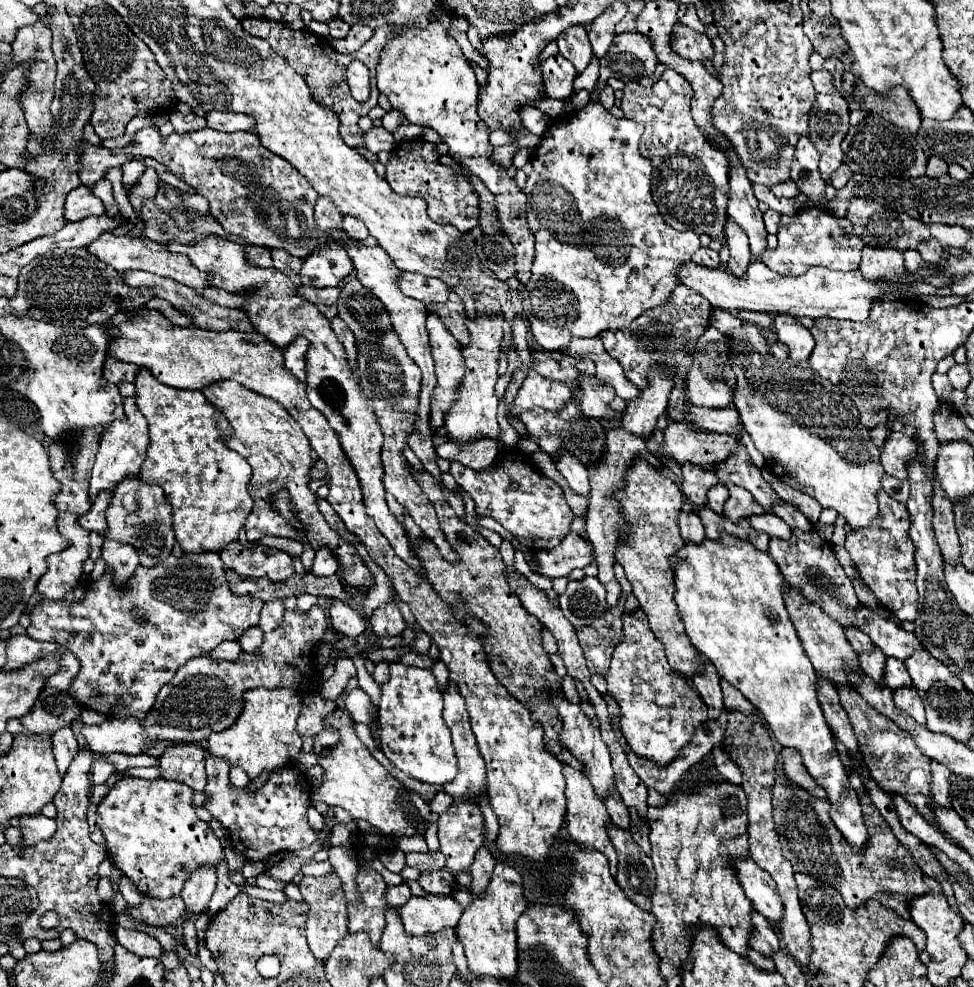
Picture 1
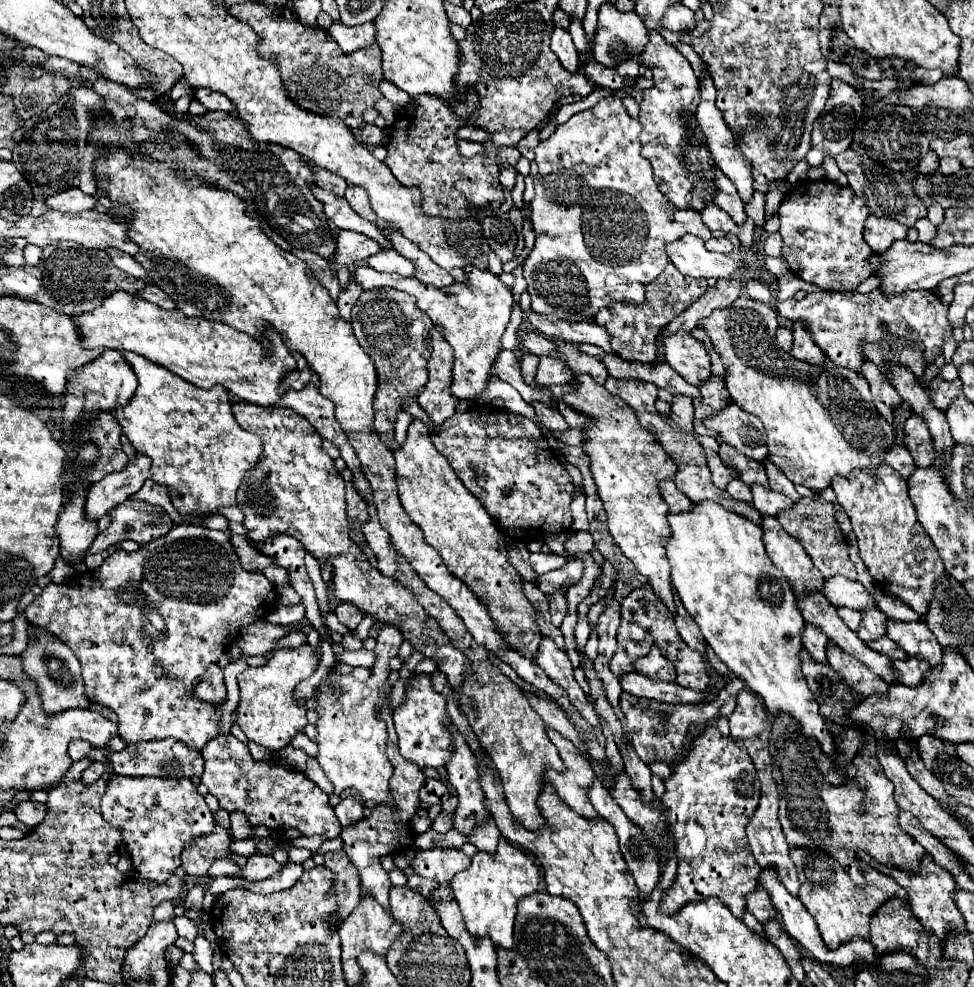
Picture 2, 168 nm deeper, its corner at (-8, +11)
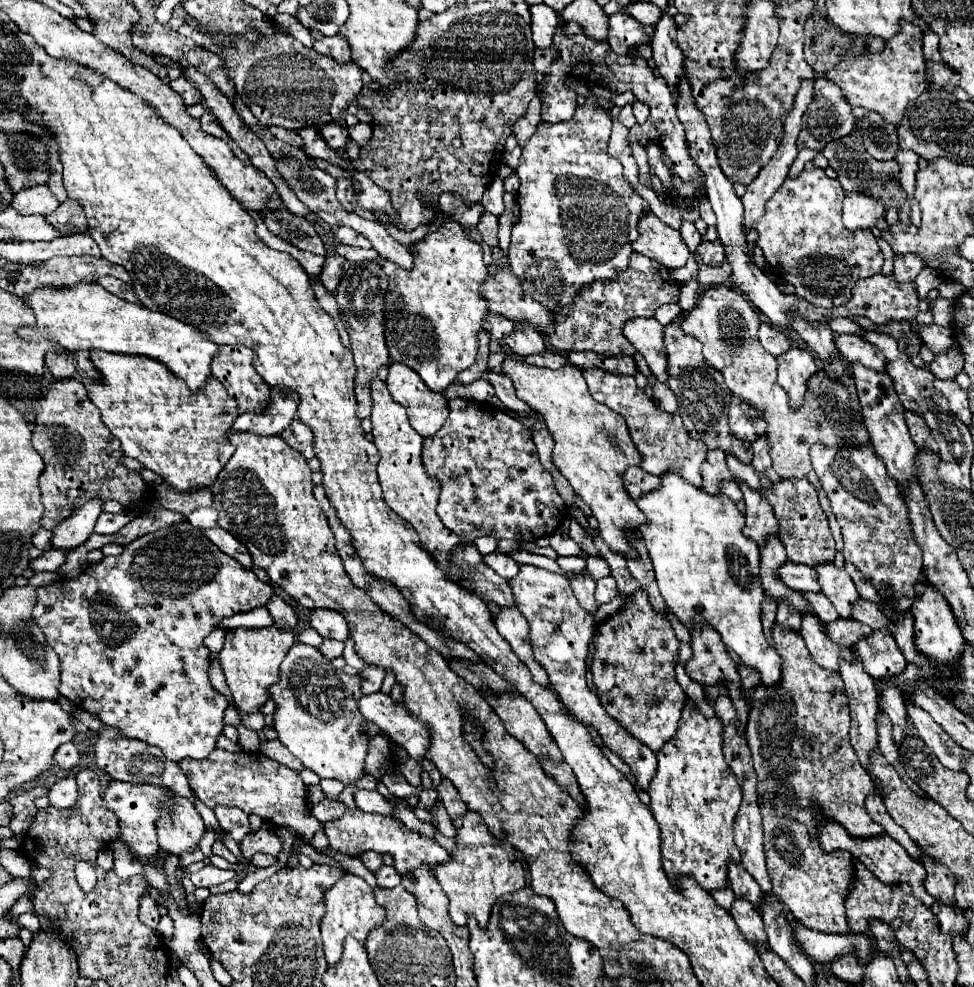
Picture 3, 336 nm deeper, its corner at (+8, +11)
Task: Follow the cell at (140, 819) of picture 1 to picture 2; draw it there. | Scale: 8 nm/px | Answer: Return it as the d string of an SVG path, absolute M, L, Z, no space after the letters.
M114 776L108 782L108 788L102 796L100 812L102 812L102 818L108 824L120 828L122 840L128 848L134 870L142 878L148 878L156 884L164 884L164 880L174 876L174 870L182 866L180 854L182 854L184 844L194 844L194 840L198 840L200 836L206 836L208 832L212 832L212 828L216 828L214 814L210 812L208 804L204 802L204 796L200 796L196 792L196 786L188 778L168 778L168 780L164 780L164 778L152 778L152 776L144 776L144 778Z

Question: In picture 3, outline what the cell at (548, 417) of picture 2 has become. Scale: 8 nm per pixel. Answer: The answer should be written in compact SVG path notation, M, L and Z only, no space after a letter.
M484 372L482 378L492 384L496 396L502 400L502 404L504 404L508 410L514 410L514 412L532 412L520 398L516 398L512 380L510 380L508 376L504 376L504 374L494 374L494 372Z

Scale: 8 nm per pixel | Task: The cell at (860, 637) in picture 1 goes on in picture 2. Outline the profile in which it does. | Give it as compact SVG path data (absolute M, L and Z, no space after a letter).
M838 608L838 616L846 622L846 626L850 628L850 630L858 630L860 628L860 624L862 624L862 612L858 612L858 610L850 610L850 608Z

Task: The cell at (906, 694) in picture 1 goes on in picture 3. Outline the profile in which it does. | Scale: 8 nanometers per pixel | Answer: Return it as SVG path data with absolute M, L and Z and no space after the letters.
M872 632L870 636L858 640L856 646L858 646L858 654L862 658L864 670L874 680L898 676L906 668L906 660L904 660L892 632Z

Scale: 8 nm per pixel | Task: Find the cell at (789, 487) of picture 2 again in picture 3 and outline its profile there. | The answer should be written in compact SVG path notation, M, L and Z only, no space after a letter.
M762 434L756 442L752 442L752 450L754 450L752 466L754 466L758 472L764 472L766 468L772 466L772 460L770 460L770 444L768 444L766 434Z

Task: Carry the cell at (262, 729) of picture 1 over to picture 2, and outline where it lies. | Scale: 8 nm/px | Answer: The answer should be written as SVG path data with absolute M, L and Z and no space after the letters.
M306 644L306 646L296 648L296 650L292 650L292 648L278 650L278 652L272 654L272 658L264 666L260 666L260 668L248 668L246 672L242 672L238 676L240 702L238 702L238 708L236 708L236 724L248 736L248 740L252 740L252 742L256 742L256 744L260 744L260 746L264 746L264 748L268 748L272 752L278 752L284 746L288 746L290 740L298 732L302 732L306 728L306 724L308 724L308 720L306 720L306 704L302 704L294 696L294 690L296 690L296 686L302 680L310 678L316 672L316 668L318 668L318 658L312 652L312 648Z

